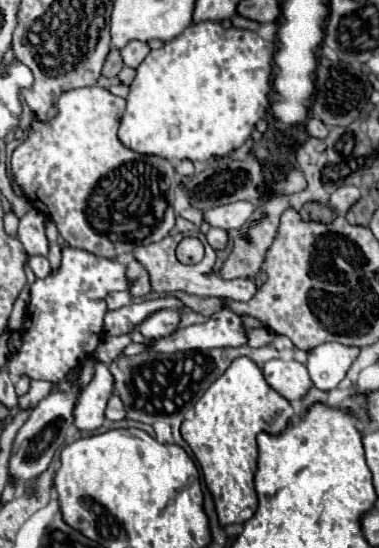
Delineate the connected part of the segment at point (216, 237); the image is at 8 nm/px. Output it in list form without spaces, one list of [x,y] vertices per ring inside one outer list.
[[[209,229],[209,233],[207,233],[207,241],[209,241],[209,245],[213,247],[213,249],[223,249],[225,245],[227,245],[227,231],[223,231],[223,229]]]

